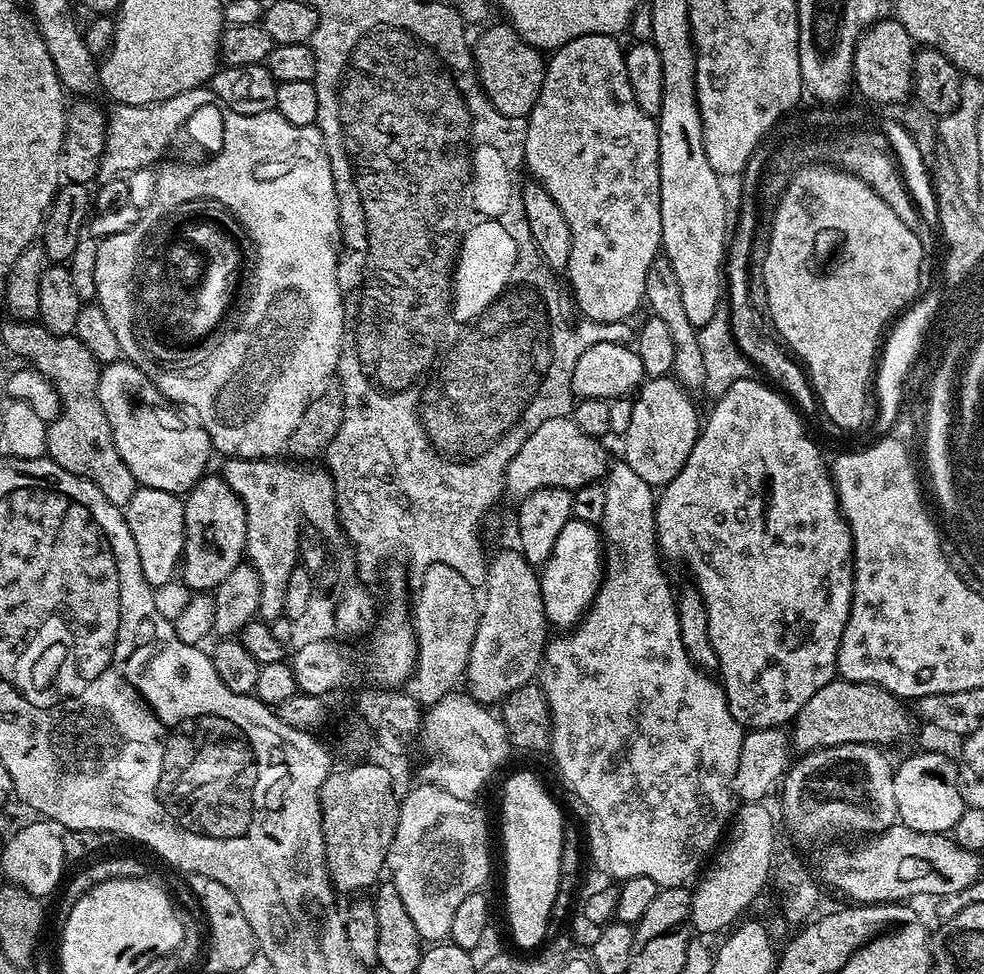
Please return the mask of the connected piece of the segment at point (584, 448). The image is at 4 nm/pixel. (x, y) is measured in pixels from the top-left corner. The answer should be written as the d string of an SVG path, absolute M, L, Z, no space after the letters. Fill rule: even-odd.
M568 416L550 418L522 442L522 450L514 454L510 466L504 471L507 495L515 498L528 496L539 488L566 488L575 490L605 479L610 467L608 452L601 441L590 434L582 434Z

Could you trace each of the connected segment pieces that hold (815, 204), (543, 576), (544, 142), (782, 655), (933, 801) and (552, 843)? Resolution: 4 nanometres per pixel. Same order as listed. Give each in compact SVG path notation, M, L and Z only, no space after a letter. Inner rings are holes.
M811 163L792 173L778 198L772 229L768 232L768 249L764 252L764 296L768 299L768 312L776 327L775 335L806 369L822 412L824 408L836 428L843 430L847 424L860 424L870 346L876 344L877 330L884 324L886 314L910 295L911 288L922 287L920 267L924 264L926 244L878 198L868 183L823 163Z
M570 519L558 533L550 558L539 569L542 606L549 625L556 630L571 630L580 623L600 588L605 557L597 525Z
M604 34L583 35L571 39L561 48L555 49L547 57L544 70L542 90L538 94L538 102L534 102L531 114L526 117L528 129L524 143L524 164L532 171L531 179L538 182L558 202L562 214L566 218L566 226L570 226L570 262L566 279L572 283L572 296L580 307L580 316L585 320L593 320L599 324L609 323L608 316L628 316L642 304L642 285L646 282L646 270L650 270L653 260L661 255L662 214L660 213L660 171L658 170L658 130L656 121L638 106L634 98L634 90L626 78L625 49L620 48L616 36Z
M756 378L739 380L734 382L734 386L730 386L730 390L726 390L726 394L718 397L713 403L716 405L713 406L712 413L709 416L707 413L703 421L700 437L696 439L690 458L686 458L686 466L682 466L678 478L663 485L661 492L664 493L659 493L656 501L657 545L665 557L673 556L674 559L681 560L696 579L693 580L695 587L700 589L706 602L712 645L720 663L718 676L728 699L730 714L734 714L740 727L745 730L791 725L798 710L802 710L802 706L806 706L806 702L810 702L810 698L814 698L814 694L822 690L822 686L837 679L836 655L852 605L852 532L844 521L844 515L840 513L840 501L836 498L836 487L832 485L829 465L826 460L824 464L819 446L808 437L808 432L800 421L801 413L775 387L764 384L759 384Z
M916 752L913 756L906 757L901 764L897 763L892 777L894 778L894 802L899 823L905 824L910 830L919 832L951 833L965 810L962 796L958 792L959 776L960 772L955 762L940 752Z
M516 772L504 784L504 789L500 792L500 840L504 843L504 912L508 915L508 928L512 931L512 940L520 948L536 948L544 940L544 935L550 929L552 918L552 907L558 898L560 889L560 867L562 866L562 846L564 845L564 830L566 821L560 813L560 808L556 805L556 800L544 789L544 784L532 772Z

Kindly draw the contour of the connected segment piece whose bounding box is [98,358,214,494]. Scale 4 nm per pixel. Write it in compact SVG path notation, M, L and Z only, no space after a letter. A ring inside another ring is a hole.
M123 358L103 365L98 398L110 422L114 446L139 487L186 494L209 471L208 459L214 449L206 430L191 419L183 420L138 366Z

